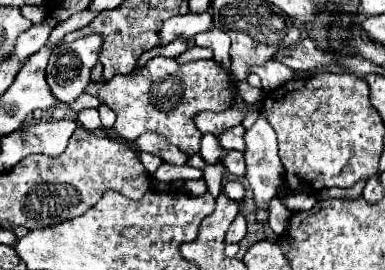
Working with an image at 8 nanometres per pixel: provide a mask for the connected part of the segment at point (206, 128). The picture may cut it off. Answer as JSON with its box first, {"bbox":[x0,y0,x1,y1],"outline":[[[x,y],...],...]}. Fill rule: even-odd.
{"bbox":[197,108,243,136],"outline":[[[229,108],[225,112],[199,112],[197,114],[197,130],[201,134],[219,136],[223,130],[241,122],[243,122],[243,112],[235,108]]]}

